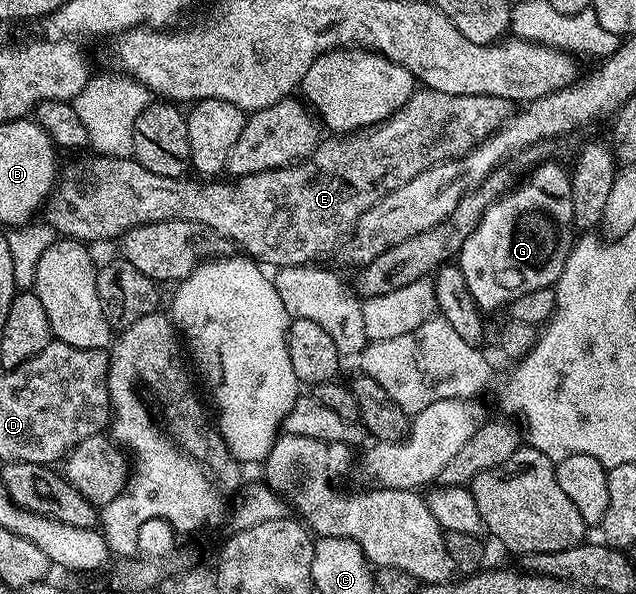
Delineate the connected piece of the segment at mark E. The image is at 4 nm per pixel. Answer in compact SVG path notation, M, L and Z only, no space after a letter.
M423 87L416 89L388 119L376 123L362 131L327 137L319 148L302 163L292 163L290 167L278 167L252 175L227 177L222 181L200 181L198 178L161 177L145 169L134 157L122 159L117 156L89 154L88 159L79 159L71 168L58 176L55 190L45 204L46 222L60 236L77 239L88 245L96 245L102 239L118 240L129 229L149 225L157 221L184 219L197 221L215 233L231 240L250 258L271 269L280 267L306 267L323 261L326 255L340 250L351 238L360 217L381 197L393 189L413 181L417 173L429 169L447 159L460 159L478 145L484 143L492 133L501 129L513 114L510 99L485 97L484 95L454 95L437 93Z

